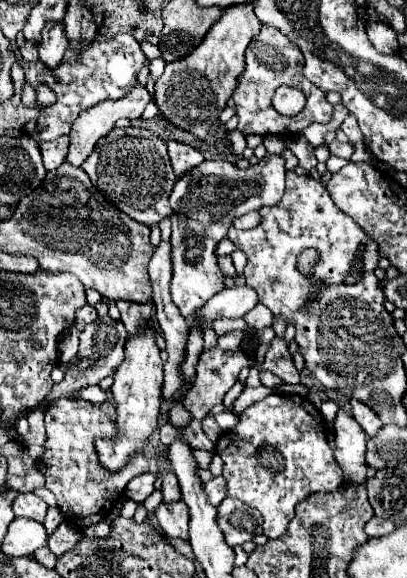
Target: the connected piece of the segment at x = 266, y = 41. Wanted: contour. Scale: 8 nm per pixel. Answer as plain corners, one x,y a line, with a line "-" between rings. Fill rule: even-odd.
263,25
259,35
253,37
253,41
247,47
245,53
245,71
239,77
239,85
235,89
233,101
235,101
235,111
239,117
239,131
243,135
269,135
269,133
281,133
281,135
299,135
305,127
311,123
329,123
333,115
333,105
325,99
325,93
319,91
311,81
305,79
303,75
303,55
299,47
295,47
279,29
-
279,85
293,85
301,89
307,97
307,105
303,111
295,117
283,117
271,107
271,97
273,91

